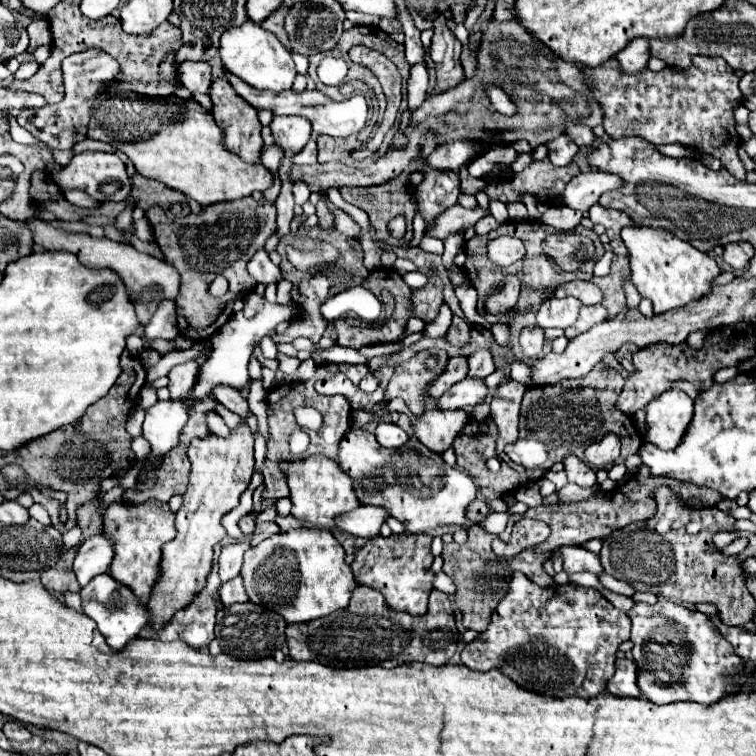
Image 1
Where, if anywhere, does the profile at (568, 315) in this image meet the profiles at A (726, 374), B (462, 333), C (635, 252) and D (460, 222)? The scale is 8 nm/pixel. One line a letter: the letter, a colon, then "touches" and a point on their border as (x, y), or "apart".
A: apart
B: apart
C: apart
D: apart

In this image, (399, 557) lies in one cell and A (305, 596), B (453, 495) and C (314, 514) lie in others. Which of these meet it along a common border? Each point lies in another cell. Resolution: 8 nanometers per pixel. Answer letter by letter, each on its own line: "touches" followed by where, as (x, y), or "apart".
A: touches (353, 575)
B: touches (415, 534)
C: apart

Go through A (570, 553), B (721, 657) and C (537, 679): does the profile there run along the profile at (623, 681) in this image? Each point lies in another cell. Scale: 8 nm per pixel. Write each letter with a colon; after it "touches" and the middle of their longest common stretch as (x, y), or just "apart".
A: apart
B: touches (637, 677)
C: touches (611, 676)

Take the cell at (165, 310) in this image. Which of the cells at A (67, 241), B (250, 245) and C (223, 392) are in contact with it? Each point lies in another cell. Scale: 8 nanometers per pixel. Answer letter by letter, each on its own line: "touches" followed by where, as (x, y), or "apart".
A: touches (157, 308)
B: touches (176, 316)
C: apart

